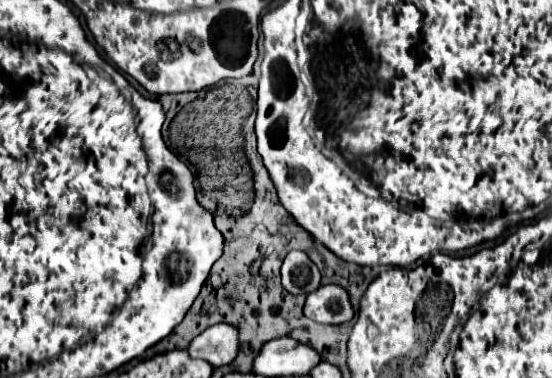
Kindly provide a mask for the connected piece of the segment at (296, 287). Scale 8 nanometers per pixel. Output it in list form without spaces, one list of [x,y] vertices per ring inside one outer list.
[[[288,252],[282,264],[282,286],[290,294],[308,294],[320,286],[320,272],[306,252]]]

